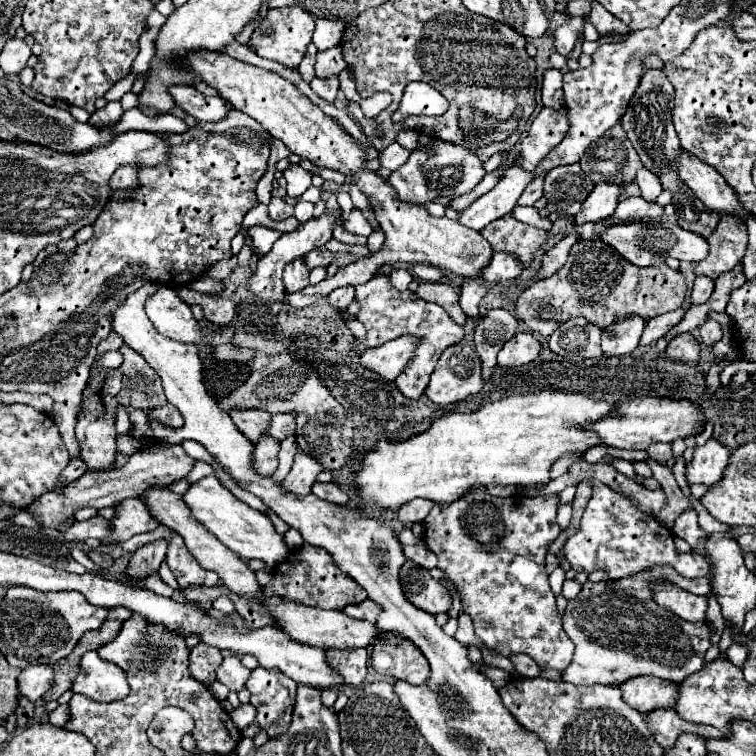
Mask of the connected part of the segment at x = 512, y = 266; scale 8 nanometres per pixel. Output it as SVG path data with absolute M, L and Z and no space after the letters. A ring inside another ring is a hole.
M494 253L490 265L482 271L482 279L490 283L500 283L500 281L516 279L520 273L522 273L522 265L518 263L518 259L514 259L508 253Z

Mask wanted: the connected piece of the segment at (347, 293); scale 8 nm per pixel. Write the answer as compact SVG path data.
M340 287L328 295L328 305L334 307L336 311L346 311L352 301L354 301L354 287Z

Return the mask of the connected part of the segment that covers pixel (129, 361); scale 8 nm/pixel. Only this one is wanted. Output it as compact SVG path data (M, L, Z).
M122 345L120 353L124 355L124 363L120 367L124 373L124 387L118 393L118 403L126 407L128 413L134 409L150 411L166 405L168 401L158 373L154 373L154 369L134 349Z

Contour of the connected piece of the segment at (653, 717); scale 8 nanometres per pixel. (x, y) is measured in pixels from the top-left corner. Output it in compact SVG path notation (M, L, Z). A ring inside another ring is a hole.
M658 709L658 711L648 713L648 725L650 725L658 745L662 745L664 749L672 749L678 735L682 735L682 733L694 733L704 739L722 739L724 737L714 727L684 721L682 717L678 717L678 713L674 709Z

